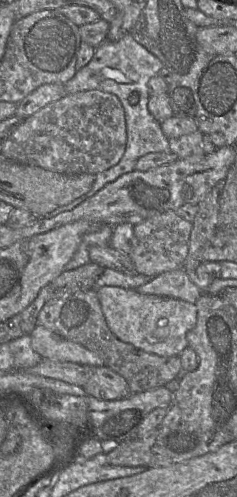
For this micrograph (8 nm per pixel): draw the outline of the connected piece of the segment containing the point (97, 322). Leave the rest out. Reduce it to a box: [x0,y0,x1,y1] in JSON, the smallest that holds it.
[37,288,182,394]

